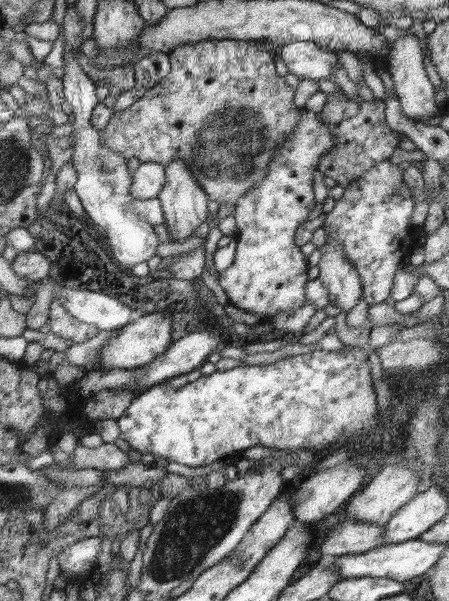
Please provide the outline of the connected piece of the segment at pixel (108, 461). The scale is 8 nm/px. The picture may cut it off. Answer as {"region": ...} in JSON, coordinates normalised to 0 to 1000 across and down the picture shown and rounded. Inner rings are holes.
{"region":[[[174,735],[158,755],[167,779],[214,779],[214,782],[263,782],[281,775],[287,765],[281,754],[256,737],[232,737],[200,745]]]}

